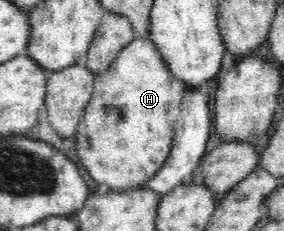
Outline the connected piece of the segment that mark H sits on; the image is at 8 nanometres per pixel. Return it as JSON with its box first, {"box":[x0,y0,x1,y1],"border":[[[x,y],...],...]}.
{"box":[73,36,186,191],"border":[[[136,36],[130,44],[121,49],[105,73],[94,77],[91,99],[84,108],[84,116],[76,127],[73,138],[80,165],[88,170],[88,174],[97,183],[109,186],[110,191],[143,189],[148,180],[164,165],[172,151],[174,126],[186,89],[186,84],[172,75],[155,44],[149,38]]]}

